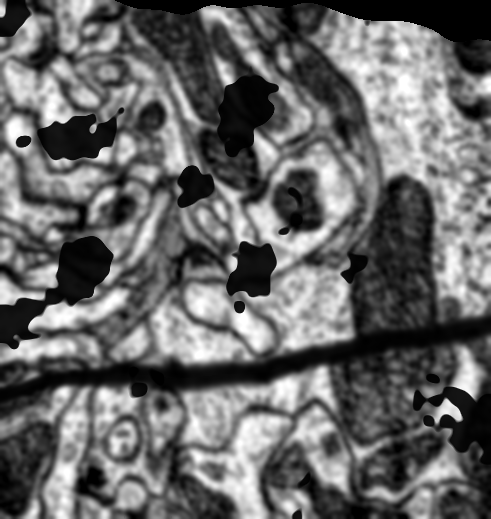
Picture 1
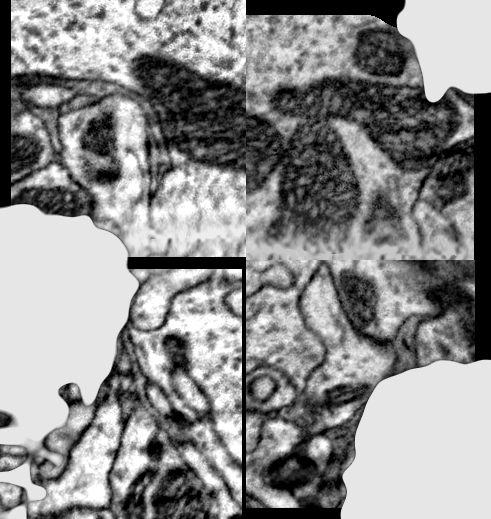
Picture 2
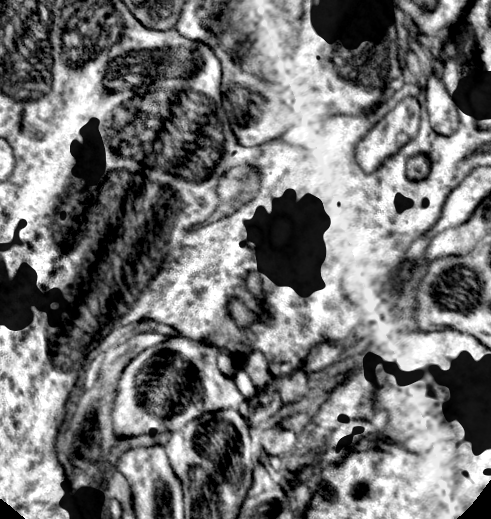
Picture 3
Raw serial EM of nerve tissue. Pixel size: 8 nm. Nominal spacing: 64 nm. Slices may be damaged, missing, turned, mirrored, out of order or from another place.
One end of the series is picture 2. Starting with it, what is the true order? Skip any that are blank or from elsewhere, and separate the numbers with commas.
2, 1, 3

